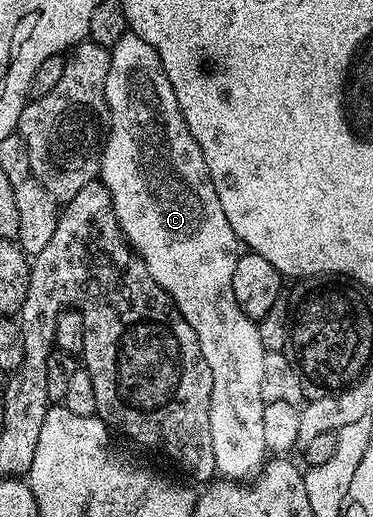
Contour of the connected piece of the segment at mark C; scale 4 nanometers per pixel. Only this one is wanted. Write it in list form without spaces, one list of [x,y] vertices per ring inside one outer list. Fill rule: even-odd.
[[[131,32],[122,36],[118,44],[110,47],[112,59],[110,60],[110,72],[106,76],[106,104],[108,105],[108,136],[104,139],[104,155],[100,157],[99,181],[110,192],[112,197],[112,207],[116,213],[116,219],[120,225],[120,232],[128,240],[128,245],[135,250],[136,255],[143,260],[150,276],[159,286],[169,294],[172,303],[178,308],[178,312],[194,328],[198,336],[198,344],[202,348],[202,356],[210,368],[212,377],[212,399],[210,400],[210,436],[214,440],[214,460],[216,461],[217,471],[228,480],[248,480],[253,477],[263,467],[266,455],[269,453],[266,444],[266,436],[262,436],[262,412],[266,405],[262,398],[262,364],[266,353],[262,344],[259,325],[253,319],[238,308],[238,300],[234,300],[234,264],[240,259],[242,253],[242,243],[236,237],[234,228],[230,228],[230,220],[226,220],[226,212],[222,212],[222,200],[218,200],[218,192],[214,192],[214,184],[210,180],[210,172],[206,168],[206,160],[202,156],[202,148],[198,148],[198,140],[190,136],[190,128],[182,116],[182,108],[178,104],[178,96],[174,96],[174,88],[166,76],[162,66],[162,60],[158,52],[146,40],[142,40]]]

